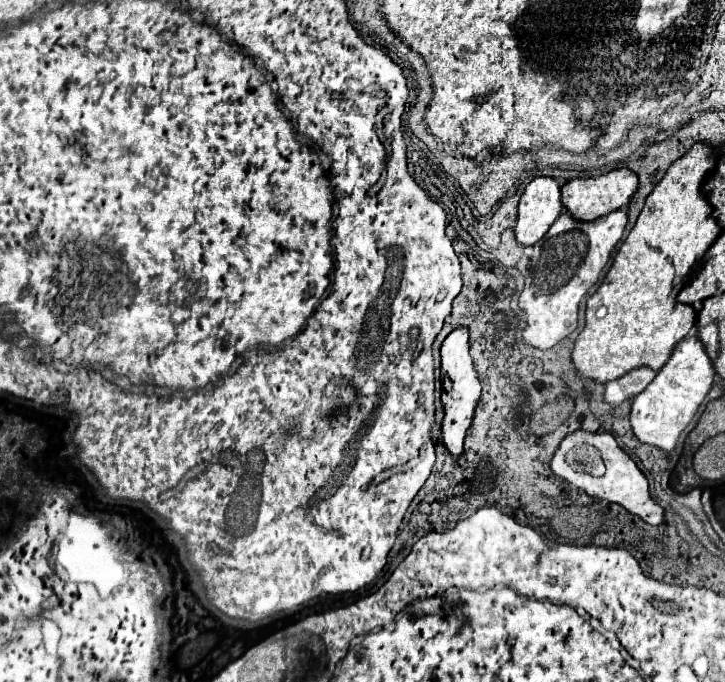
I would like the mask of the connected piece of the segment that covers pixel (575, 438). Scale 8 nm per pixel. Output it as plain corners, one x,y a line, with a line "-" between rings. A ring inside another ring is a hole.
582,429
574,431
574,433
568,433
568,435
560,441
556,453
552,455
550,469
552,469
552,473
554,473
556,477
562,477
564,481
576,485
578,489
586,491
590,497
598,497
598,499
604,499
604,501
610,501
610,503
618,503
618,505
622,505
628,513
638,515
640,519
644,519
644,521
650,523
650,525
660,525
660,523
662,523
662,507
660,507
656,501
652,501
650,491
648,491
648,481
646,481
646,477
644,477
642,471
636,467
636,463
618,447
618,443
616,443
616,439
614,439
612,433
590,433
590,431
582,431
-
580,443
590,443
590,445
594,445
594,447
602,453
602,459
604,459
604,465
606,465
606,473
604,473
602,477
592,477
592,475
586,475
586,473
576,473
576,471
572,471
572,469
566,465
564,455
566,455
574,445
580,445

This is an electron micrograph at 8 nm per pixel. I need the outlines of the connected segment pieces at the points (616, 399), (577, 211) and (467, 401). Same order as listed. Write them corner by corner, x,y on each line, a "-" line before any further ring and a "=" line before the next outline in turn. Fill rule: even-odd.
634,369
630,373
626,373
624,377
616,379
616,381
610,381
606,385
606,391
604,391
604,401
608,405
620,405
622,401
626,399
632,399
636,397
638,393
642,393
650,383
652,379
656,377
656,373
652,369
=
614,169
594,179
572,179
562,185
562,205
576,221
594,221
612,211
624,209
638,189
638,177
630,169
=
458,327
454,329
442,349
440,349
440,355
442,355
442,405
444,405
444,419
442,419
442,429
440,429
440,439
446,447
446,451
458,459
462,455
462,445
464,445
464,437
466,437
466,431
472,423
472,417
474,417
474,409
478,405
478,399
480,399
480,393
482,393
482,385
478,381
478,375
474,371
474,365
472,365
472,357
470,357
470,351
468,351
468,329
466,327

